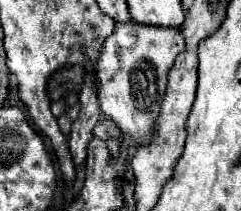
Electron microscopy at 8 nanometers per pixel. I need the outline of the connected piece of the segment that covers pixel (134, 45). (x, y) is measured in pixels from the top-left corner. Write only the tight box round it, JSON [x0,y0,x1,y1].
[97,21,185,145]

